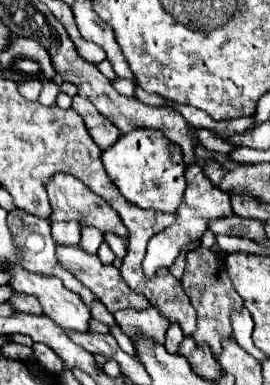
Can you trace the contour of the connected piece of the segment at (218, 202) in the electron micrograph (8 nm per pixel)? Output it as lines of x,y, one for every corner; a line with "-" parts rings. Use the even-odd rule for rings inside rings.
194,164
186,166
184,178
186,178
186,192
184,192
184,200
182,200
182,204
176,212
176,222
170,228
166,228
164,232
152,236
150,242
148,242
148,252
146,252
146,258
144,258
144,274
148,278
154,278
158,268
170,268
174,264
174,260
180,256
184,246
188,246
192,242
198,242
202,238
202,234
206,232
210,220
228,218
228,216
234,214
232,208
230,208
230,194
216,188
204,176
204,172
198,164
196,166

